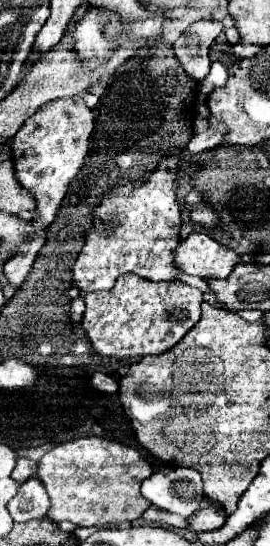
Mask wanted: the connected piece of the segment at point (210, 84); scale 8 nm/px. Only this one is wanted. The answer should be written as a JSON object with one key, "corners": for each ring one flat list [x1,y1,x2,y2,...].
{"corners":[[214,61,214,63,212,63,212,71,210,71,210,75,200,83,200,91,208,95,208,93,212,93,216,87,224,85,226,79,228,79,228,71,226,71,224,63]]}

